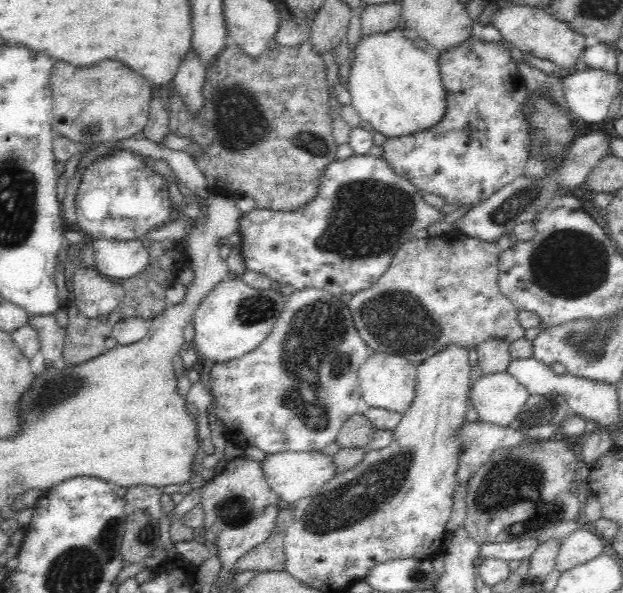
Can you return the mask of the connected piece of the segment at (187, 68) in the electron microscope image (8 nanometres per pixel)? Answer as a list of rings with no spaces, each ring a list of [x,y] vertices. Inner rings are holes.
[[[192,46],[183,56],[179,68],[173,76],[173,86],[180,98],[186,104],[189,112],[195,114],[203,106],[203,97],[201,97],[201,88],[204,84],[206,75],[206,64],[199,58]]]

